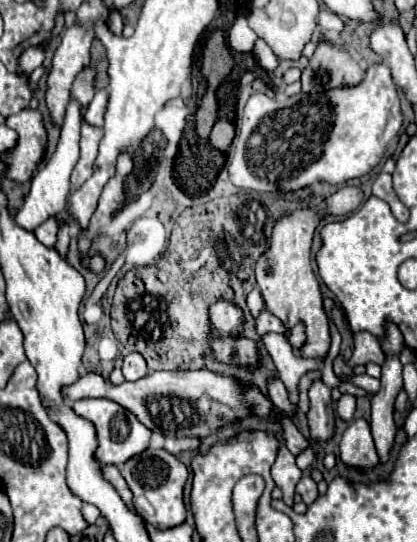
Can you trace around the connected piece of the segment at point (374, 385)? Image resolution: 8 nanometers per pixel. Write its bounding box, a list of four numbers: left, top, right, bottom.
[340,375,380,393]

